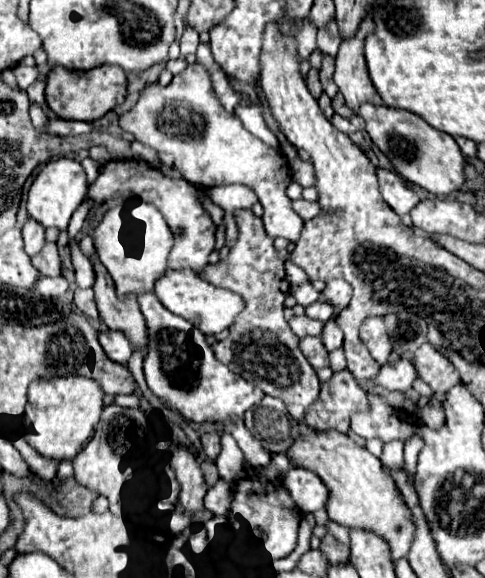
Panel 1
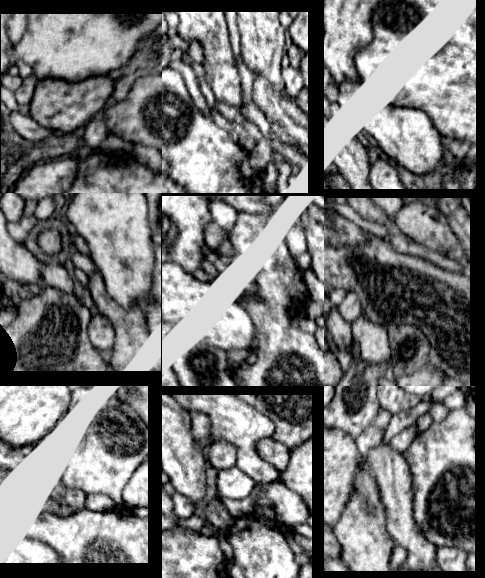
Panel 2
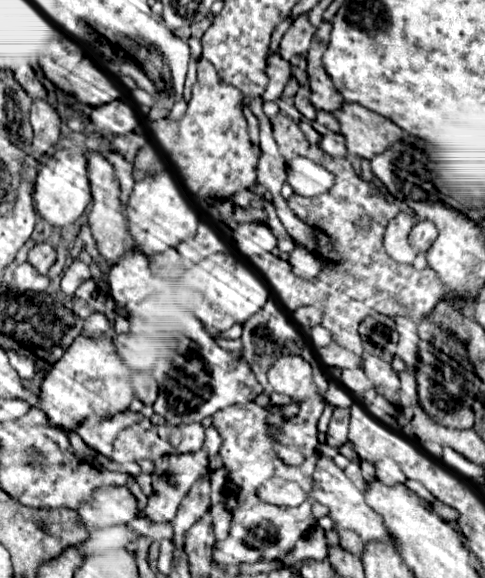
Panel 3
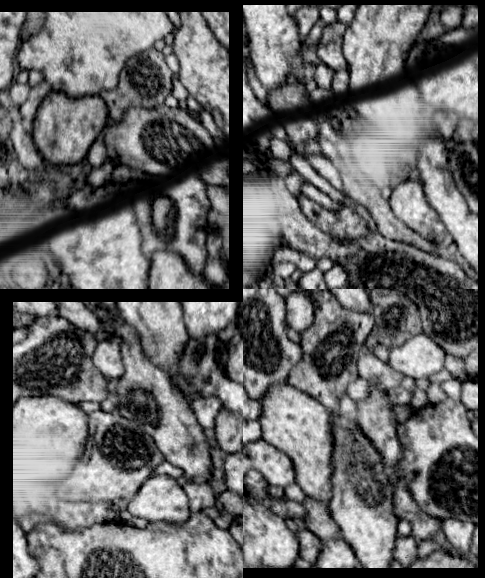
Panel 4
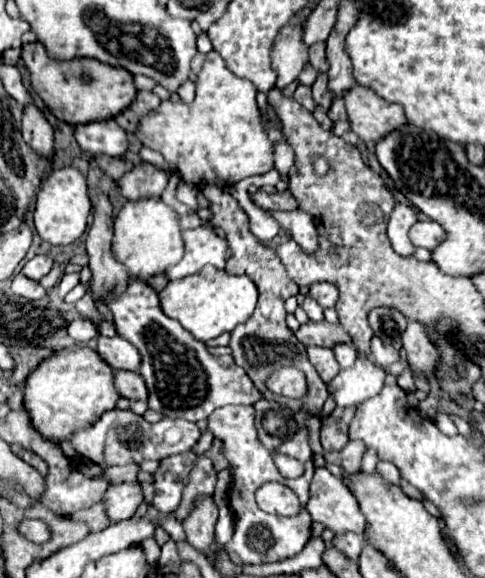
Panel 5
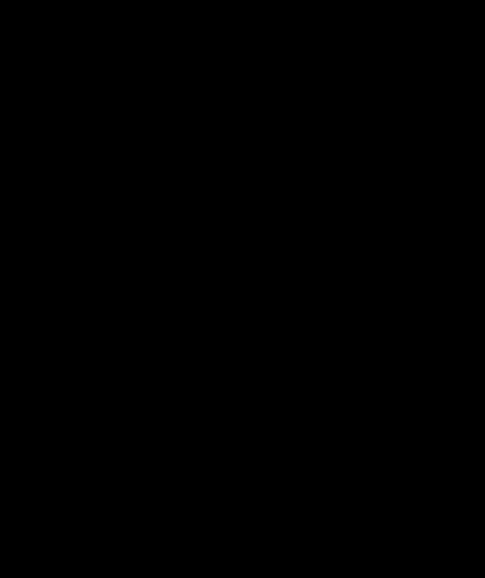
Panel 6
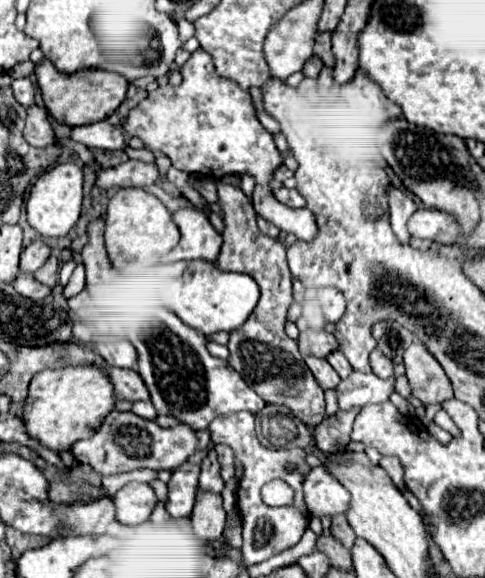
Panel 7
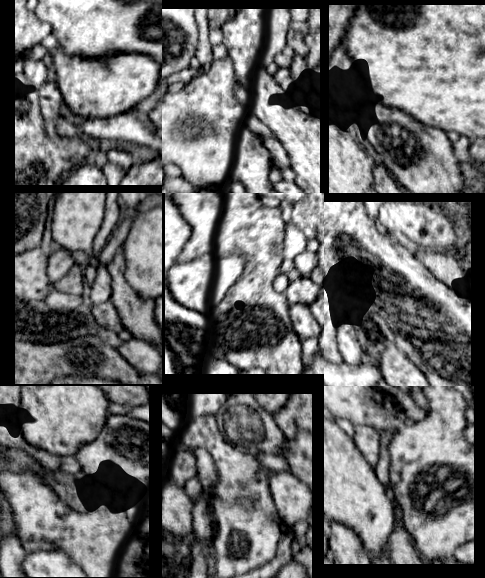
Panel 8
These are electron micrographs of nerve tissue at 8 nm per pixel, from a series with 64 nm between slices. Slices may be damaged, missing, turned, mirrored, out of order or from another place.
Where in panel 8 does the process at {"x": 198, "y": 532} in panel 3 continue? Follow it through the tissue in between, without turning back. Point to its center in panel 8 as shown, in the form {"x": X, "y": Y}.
{"x": 176, "y": 515}

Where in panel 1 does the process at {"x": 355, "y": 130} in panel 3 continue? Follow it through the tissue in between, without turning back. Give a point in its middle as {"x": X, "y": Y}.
{"x": 352, "y": 77}

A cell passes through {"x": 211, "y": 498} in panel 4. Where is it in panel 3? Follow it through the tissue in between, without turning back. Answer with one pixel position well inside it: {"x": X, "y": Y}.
{"x": 173, "y": 476}

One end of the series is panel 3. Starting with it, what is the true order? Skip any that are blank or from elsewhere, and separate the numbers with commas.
3, 5, 7, 8, 1, 2, 4

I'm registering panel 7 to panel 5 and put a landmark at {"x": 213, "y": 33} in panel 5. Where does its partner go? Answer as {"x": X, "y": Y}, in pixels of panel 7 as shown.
{"x": 202, "y": 29}

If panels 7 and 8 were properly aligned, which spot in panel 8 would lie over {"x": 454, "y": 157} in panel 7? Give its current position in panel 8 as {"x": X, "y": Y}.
{"x": 436, "y": 152}

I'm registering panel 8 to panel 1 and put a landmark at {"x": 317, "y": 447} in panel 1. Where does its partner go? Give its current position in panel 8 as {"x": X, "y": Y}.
{"x": 288, "y": 444}

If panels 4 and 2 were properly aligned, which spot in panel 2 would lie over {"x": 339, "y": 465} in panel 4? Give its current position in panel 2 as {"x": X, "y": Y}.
{"x": 346, "y": 486}

